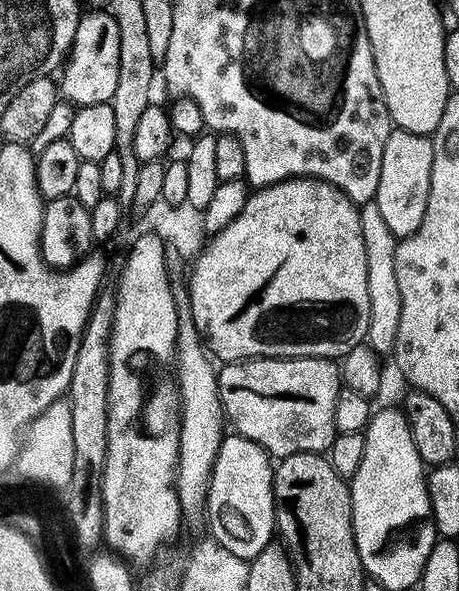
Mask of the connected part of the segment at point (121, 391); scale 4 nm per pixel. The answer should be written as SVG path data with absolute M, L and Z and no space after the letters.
M142 232L133 242L129 254L124 255L124 262L117 274L117 286L115 285L115 312L113 327L110 330L109 342L109 404L107 412L107 452L106 463L103 466L102 474L102 506L105 517L104 545L112 553L120 556L126 563L134 567L145 566L148 562L153 562L157 558L157 553L172 540L177 534L177 529L181 526L183 511L181 501L177 498L177 452L179 450L179 440L181 439L181 392L177 388L175 377L175 363L177 360L177 332L179 311L177 312L177 298L173 295L173 286L169 283L171 271L168 268L164 250L166 242L157 234L152 232Z

